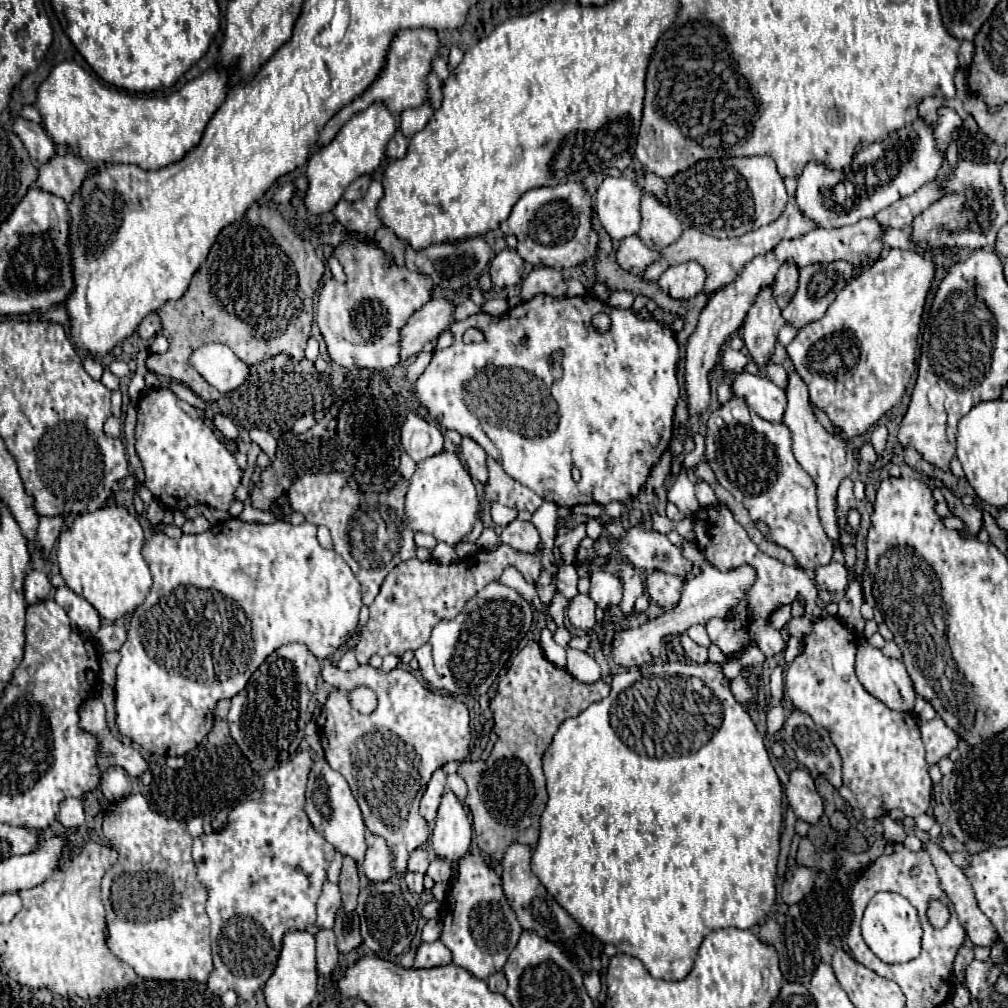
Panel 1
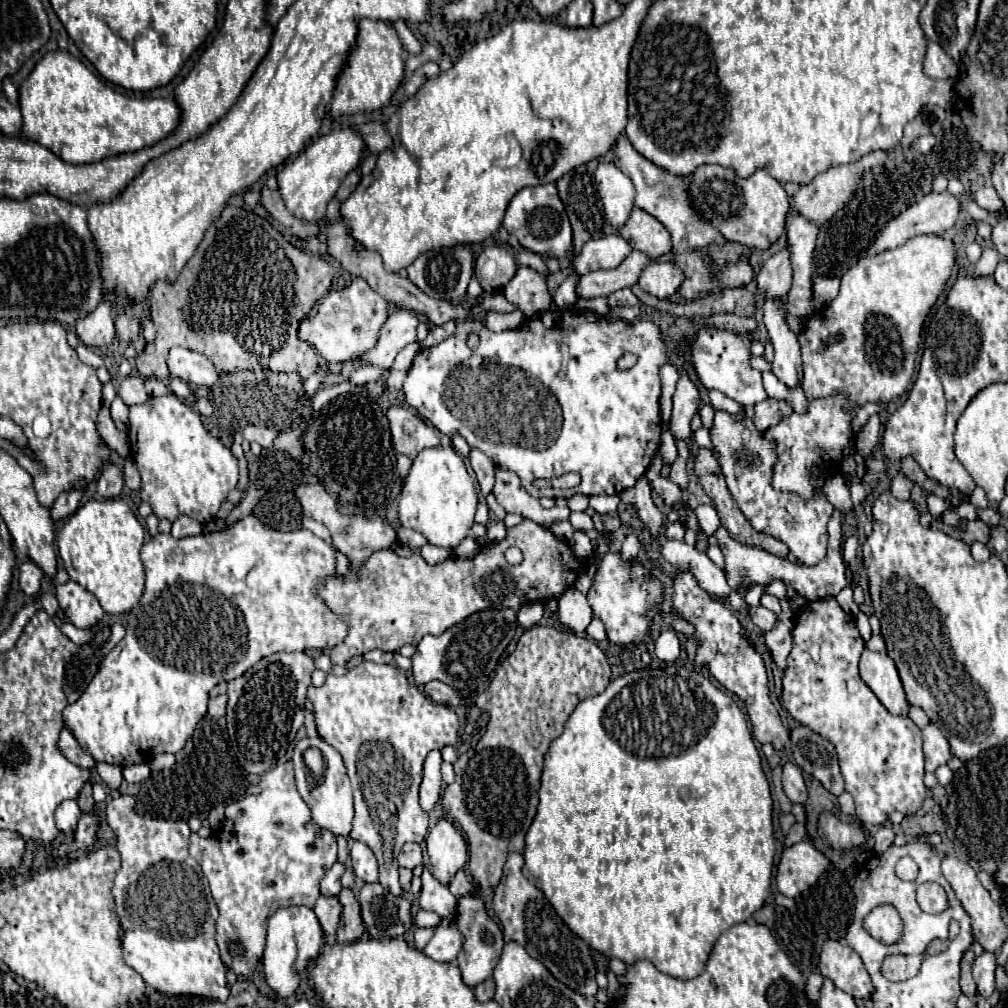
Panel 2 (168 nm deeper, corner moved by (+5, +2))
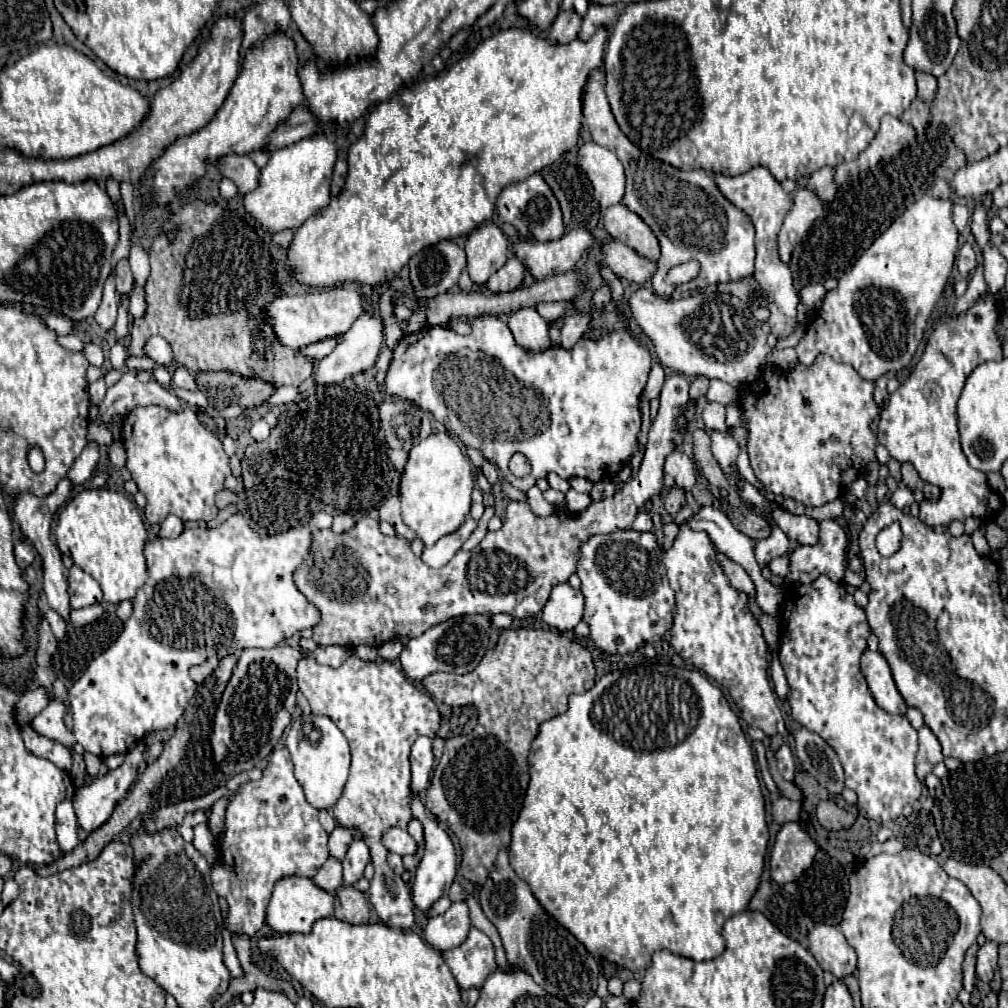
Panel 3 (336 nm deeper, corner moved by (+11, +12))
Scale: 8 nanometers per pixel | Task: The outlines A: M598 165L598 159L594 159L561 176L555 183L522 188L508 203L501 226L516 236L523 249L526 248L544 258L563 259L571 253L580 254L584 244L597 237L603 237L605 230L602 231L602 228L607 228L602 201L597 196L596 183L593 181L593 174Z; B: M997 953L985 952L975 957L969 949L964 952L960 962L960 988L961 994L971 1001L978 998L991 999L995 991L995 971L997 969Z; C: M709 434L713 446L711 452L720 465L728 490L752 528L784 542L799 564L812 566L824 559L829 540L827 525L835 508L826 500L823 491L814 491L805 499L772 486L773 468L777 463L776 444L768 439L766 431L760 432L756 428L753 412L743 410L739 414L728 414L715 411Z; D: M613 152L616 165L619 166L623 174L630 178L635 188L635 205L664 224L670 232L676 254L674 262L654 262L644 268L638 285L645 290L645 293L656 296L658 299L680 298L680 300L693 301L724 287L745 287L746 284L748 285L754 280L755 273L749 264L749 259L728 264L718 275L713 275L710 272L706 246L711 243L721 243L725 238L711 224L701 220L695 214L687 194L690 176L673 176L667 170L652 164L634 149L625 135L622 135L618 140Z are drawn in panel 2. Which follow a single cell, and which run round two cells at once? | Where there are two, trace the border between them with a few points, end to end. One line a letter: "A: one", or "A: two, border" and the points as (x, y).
A: two, border (555, 183), (571, 226), (573, 252)
B: two, border (975, 957), (971, 965), (971, 976), (974, 980), (977, 995)
C: one
D: two, border (674, 262), (685, 275), (685, 279), (677, 290), (678, 297)

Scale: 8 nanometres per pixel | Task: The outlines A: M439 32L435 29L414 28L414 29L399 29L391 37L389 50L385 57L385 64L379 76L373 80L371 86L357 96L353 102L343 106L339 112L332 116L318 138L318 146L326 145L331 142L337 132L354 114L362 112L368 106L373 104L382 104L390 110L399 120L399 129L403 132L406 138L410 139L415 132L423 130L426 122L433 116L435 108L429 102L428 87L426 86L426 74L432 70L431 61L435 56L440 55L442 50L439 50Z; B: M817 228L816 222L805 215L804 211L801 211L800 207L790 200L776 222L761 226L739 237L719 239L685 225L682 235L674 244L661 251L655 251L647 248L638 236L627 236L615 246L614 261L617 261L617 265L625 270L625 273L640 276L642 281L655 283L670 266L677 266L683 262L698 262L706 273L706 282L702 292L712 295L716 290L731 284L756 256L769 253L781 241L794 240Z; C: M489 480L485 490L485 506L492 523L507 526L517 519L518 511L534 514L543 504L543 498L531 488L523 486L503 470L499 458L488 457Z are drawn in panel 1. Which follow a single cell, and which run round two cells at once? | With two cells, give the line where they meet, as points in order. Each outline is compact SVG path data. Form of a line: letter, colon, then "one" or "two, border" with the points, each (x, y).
A: two, border (428, 98), (419, 105), (404, 109), (397, 116)
B: two, border (658, 251), (656, 257), (640, 275)
C: two, border (488, 507), (492, 501), (499, 501), (517, 511)

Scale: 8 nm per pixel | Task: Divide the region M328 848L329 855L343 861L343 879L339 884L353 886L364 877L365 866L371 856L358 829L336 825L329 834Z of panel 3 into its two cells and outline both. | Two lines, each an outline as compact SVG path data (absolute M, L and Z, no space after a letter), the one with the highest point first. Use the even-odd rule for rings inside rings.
M336 825L333 832L329 834L329 855L343 861L351 842L361 838L361 833L359 833L358 829Z
M362 838L351 842L343 860L343 879L339 884L353 886L352 884L364 877L365 866L369 859L371 859L370 851Z

